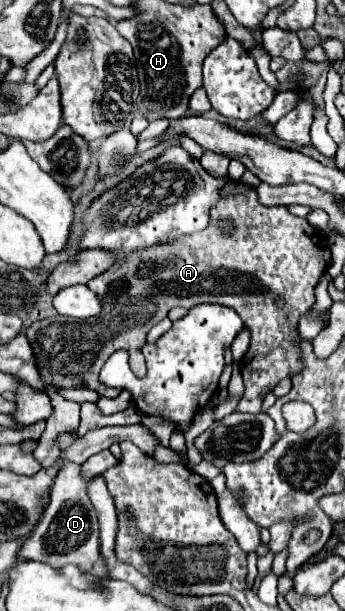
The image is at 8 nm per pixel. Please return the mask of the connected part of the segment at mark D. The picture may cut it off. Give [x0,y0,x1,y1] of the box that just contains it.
[20,462,100,572]

